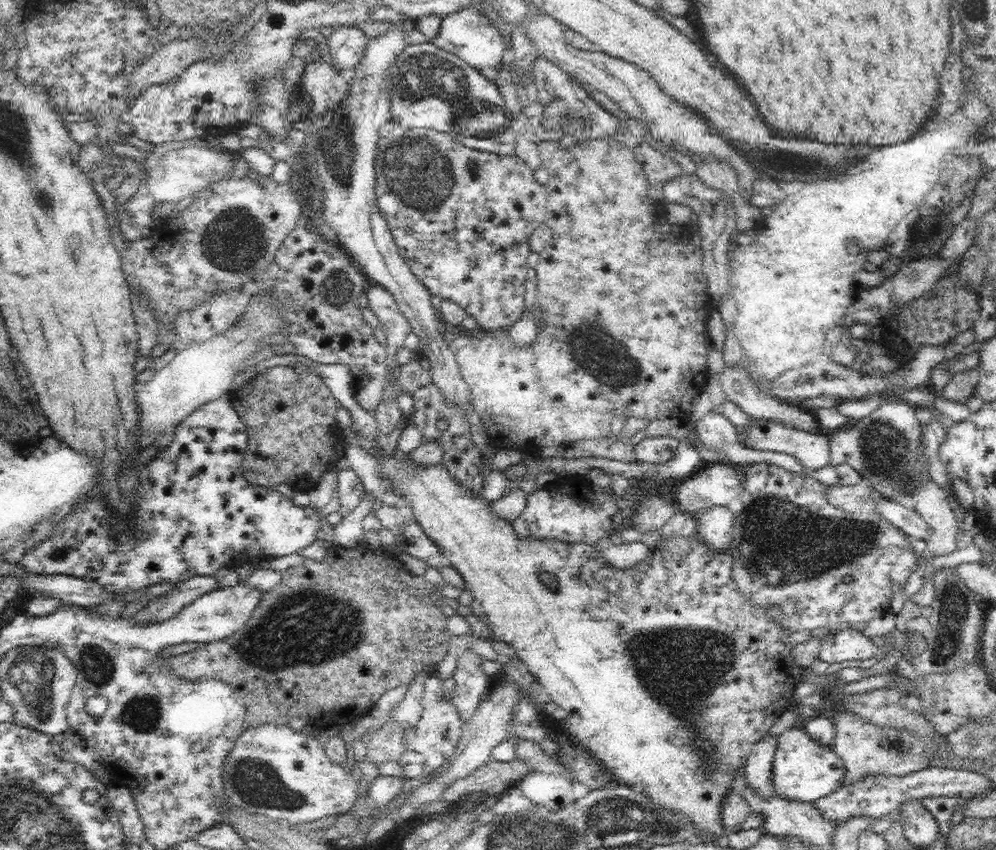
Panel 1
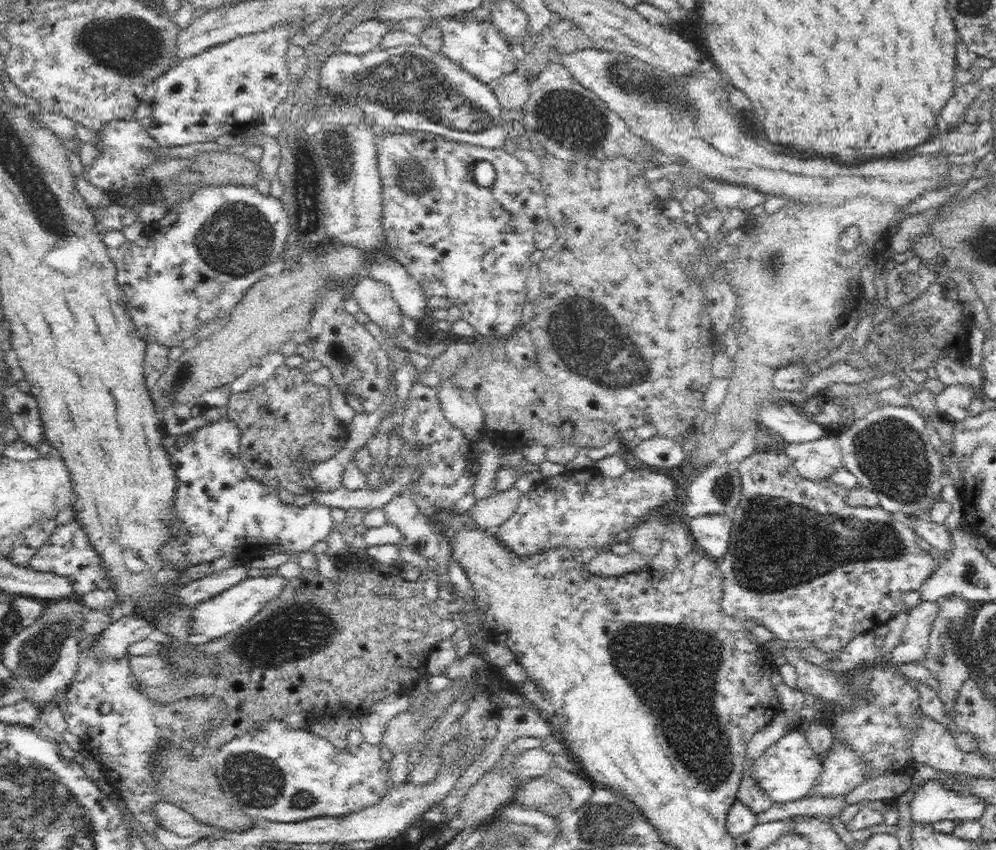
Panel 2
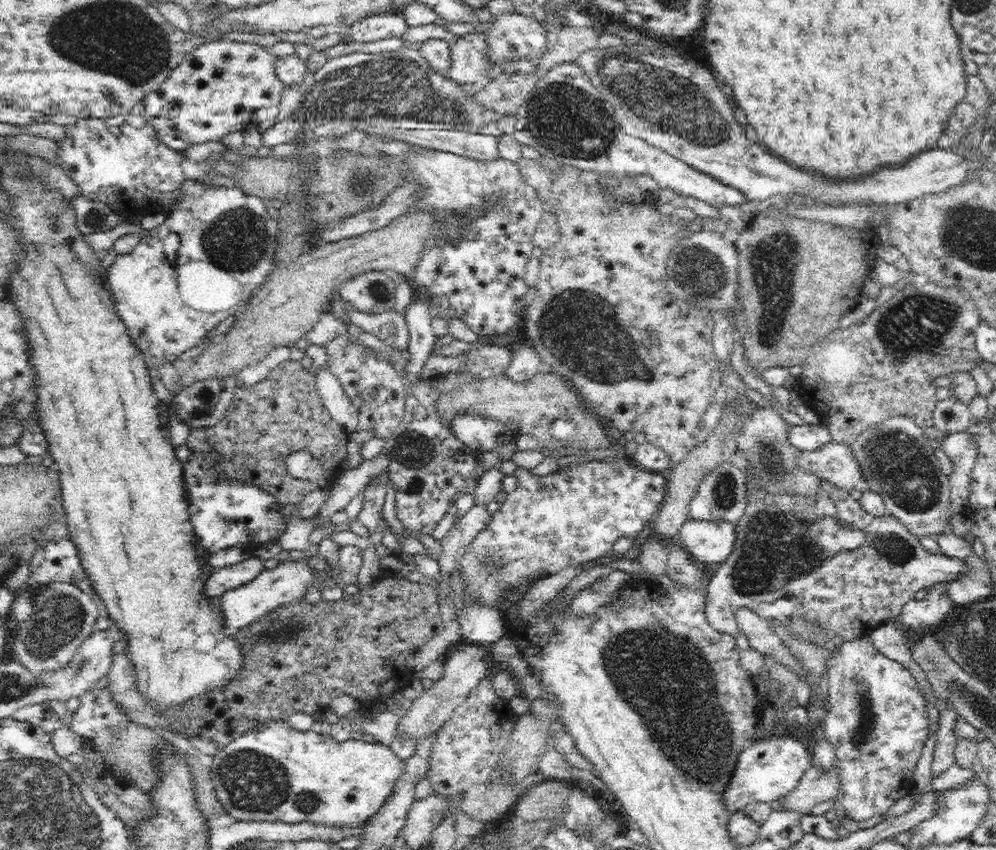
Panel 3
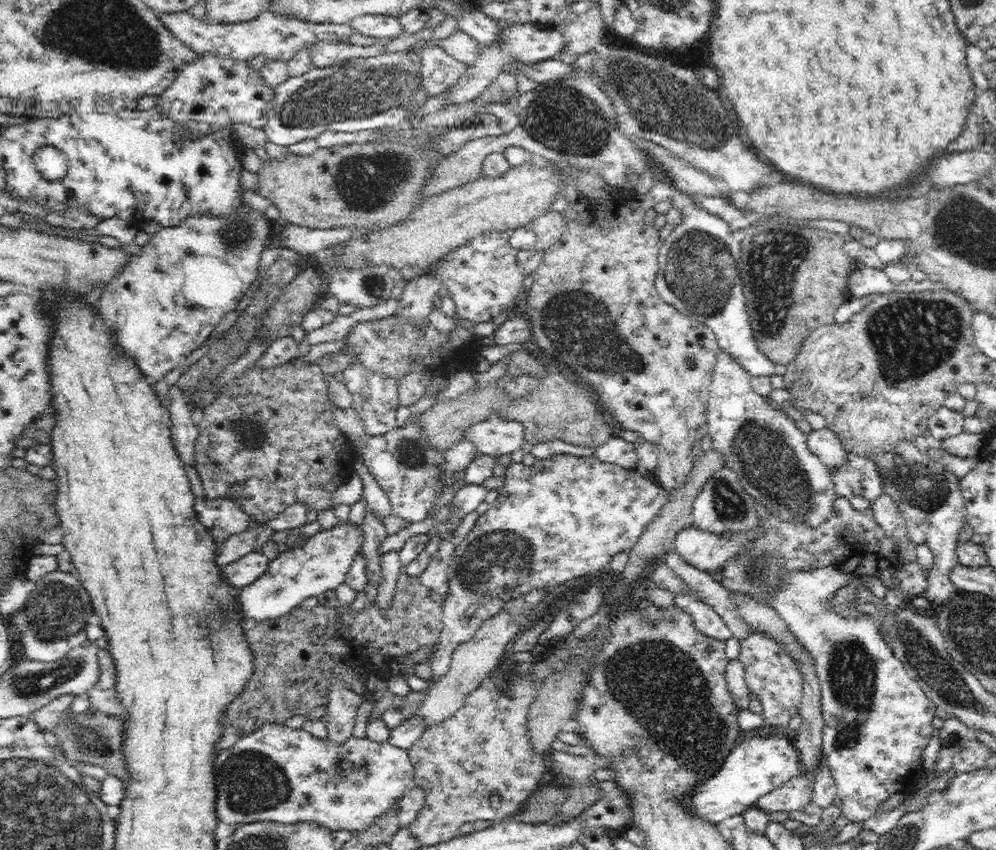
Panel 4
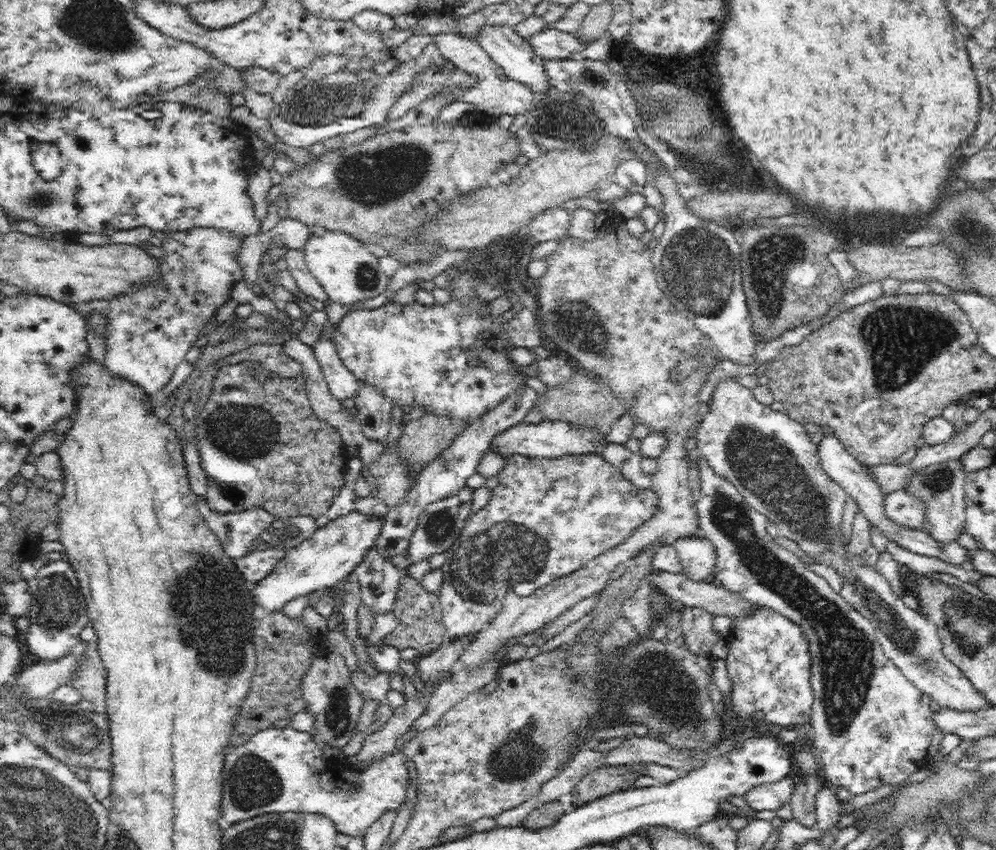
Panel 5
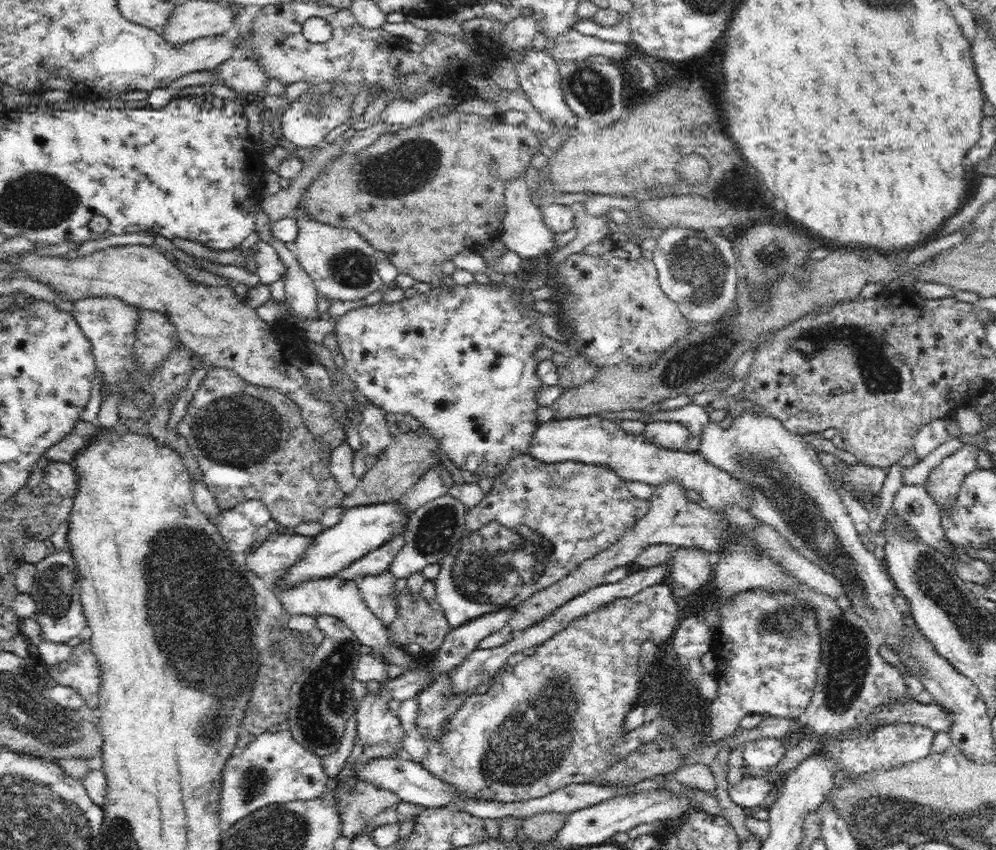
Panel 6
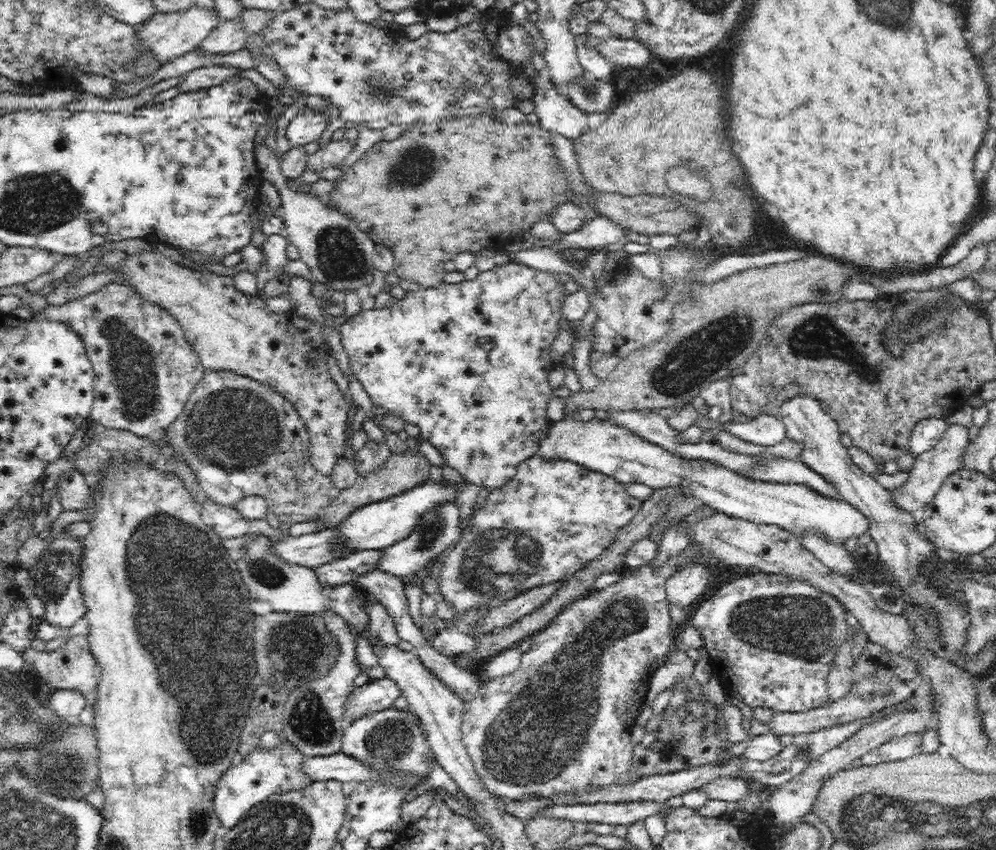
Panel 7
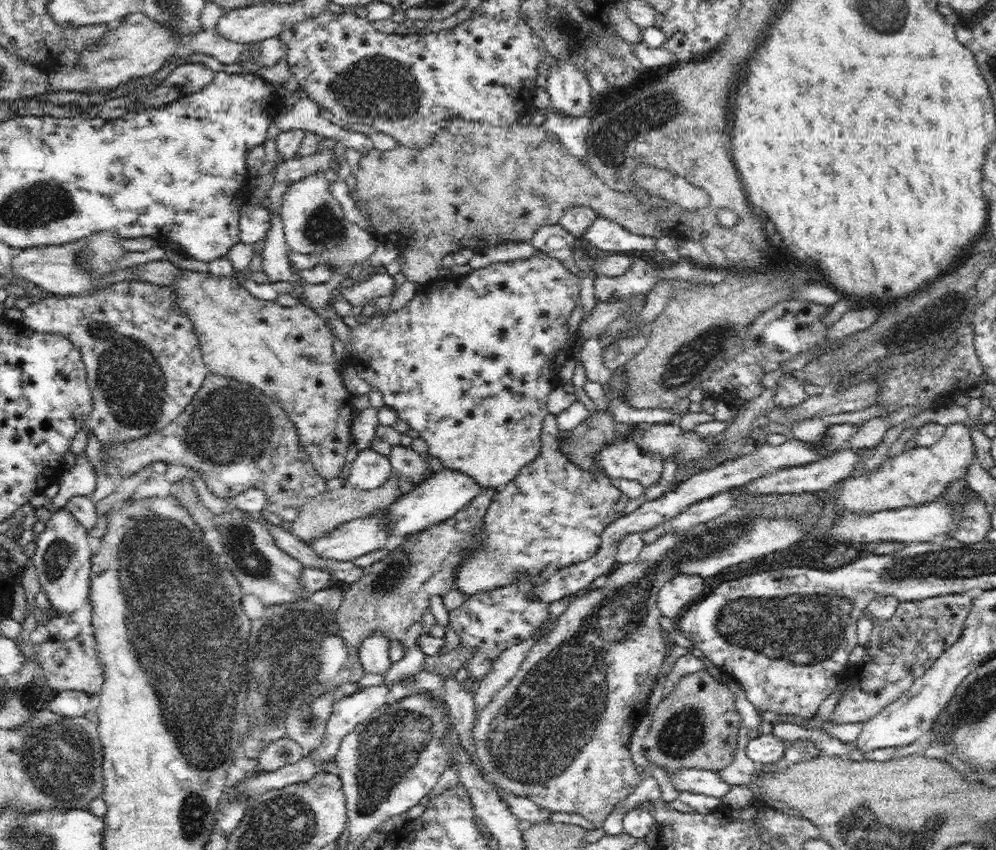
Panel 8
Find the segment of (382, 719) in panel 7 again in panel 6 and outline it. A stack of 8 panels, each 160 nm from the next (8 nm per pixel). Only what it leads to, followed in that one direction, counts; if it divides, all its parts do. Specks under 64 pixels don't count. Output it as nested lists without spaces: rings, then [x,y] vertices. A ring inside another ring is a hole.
[[[366,690],[366,694],[357,700],[357,734],[361,743],[385,745],[388,741],[400,746],[403,729],[395,712],[388,709],[388,700]]]

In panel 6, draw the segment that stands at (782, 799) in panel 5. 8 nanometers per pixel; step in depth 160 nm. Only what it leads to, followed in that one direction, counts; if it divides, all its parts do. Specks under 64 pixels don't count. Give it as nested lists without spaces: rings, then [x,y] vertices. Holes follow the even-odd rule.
[[[745,777],[729,790],[732,801],[739,804],[744,810],[754,810],[770,797],[776,782],[768,777]]]

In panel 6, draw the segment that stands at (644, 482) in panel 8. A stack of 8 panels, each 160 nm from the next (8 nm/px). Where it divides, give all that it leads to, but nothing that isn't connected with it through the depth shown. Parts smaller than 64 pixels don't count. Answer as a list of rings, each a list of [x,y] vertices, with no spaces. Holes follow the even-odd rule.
[[[597,415],[568,420],[539,423],[528,442],[526,453],[536,460],[546,463],[564,462],[564,460],[578,460],[600,464],[605,462],[617,470],[625,480],[642,480],[648,484],[660,484],[669,473],[678,476],[679,481],[687,489],[695,489],[704,500],[704,505],[728,504],[728,500],[739,500],[740,504],[748,507],[740,483],[736,483],[728,473],[720,471],[706,462],[699,452],[690,450],[668,451],[644,441],[641,435],[628,435],[620,424],[610,422]]]

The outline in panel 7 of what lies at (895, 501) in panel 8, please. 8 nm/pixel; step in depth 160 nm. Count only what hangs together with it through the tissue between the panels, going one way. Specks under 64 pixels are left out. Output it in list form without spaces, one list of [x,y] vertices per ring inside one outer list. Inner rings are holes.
[[[951,424],[947,428],[946,434],[942,440],[932,450],[924,453],[915,462],[914,468],[910,471],[909,478],[900,488],[892,493],[895,501],[901,504],[911,513],[920,514],[923,507],[932,502],[936,493],[940,490],[942,483],[951,475],[960,469],[960,456],[966,444],[968,444],[968,428],[962,424]]]

